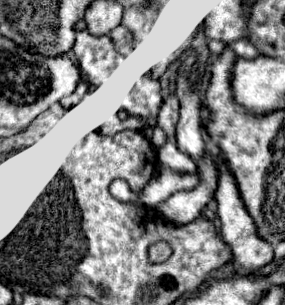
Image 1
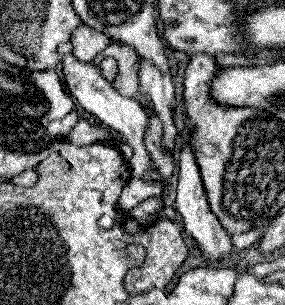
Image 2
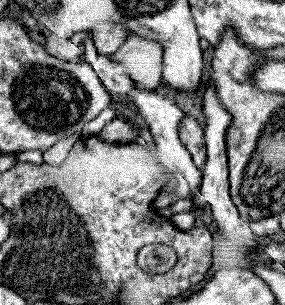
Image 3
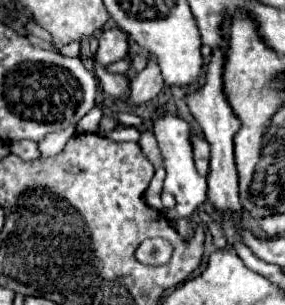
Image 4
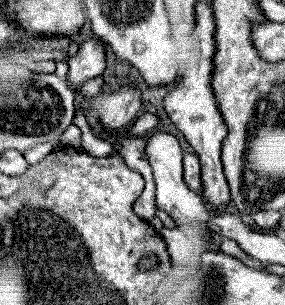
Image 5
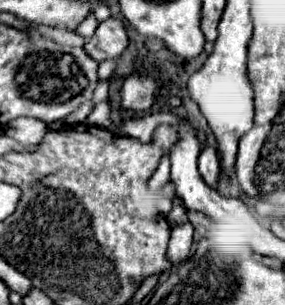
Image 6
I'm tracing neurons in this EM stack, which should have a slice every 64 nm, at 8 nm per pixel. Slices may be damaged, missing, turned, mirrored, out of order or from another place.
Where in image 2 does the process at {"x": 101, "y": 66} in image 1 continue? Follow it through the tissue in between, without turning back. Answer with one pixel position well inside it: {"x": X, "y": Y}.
{"x": 123, "y": 114}

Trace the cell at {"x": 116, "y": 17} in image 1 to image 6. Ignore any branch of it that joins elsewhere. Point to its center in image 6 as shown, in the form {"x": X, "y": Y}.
{"x": 111, "y": 38}

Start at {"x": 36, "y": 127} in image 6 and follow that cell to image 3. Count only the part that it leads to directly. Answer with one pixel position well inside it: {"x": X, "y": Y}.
{"x": 30, "y": 156}

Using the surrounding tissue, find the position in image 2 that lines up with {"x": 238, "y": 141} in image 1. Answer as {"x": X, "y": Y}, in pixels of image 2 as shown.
{"x": 203, "y": 143}

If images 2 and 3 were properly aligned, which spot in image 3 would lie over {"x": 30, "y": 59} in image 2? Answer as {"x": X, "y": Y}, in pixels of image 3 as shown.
{"x": 68, "y": 57}

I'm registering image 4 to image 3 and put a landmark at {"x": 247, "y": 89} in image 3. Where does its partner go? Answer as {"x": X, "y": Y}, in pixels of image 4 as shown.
{"x": 250, "y": 95}

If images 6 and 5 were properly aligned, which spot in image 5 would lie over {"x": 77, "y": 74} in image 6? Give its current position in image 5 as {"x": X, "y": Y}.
{"x": 51, "y": 103}

